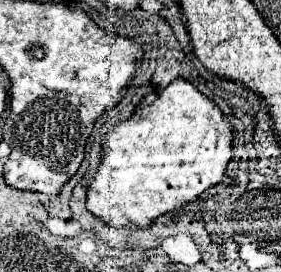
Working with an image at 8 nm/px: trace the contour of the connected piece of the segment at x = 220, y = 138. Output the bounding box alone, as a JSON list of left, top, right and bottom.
[88,78,236,228]

